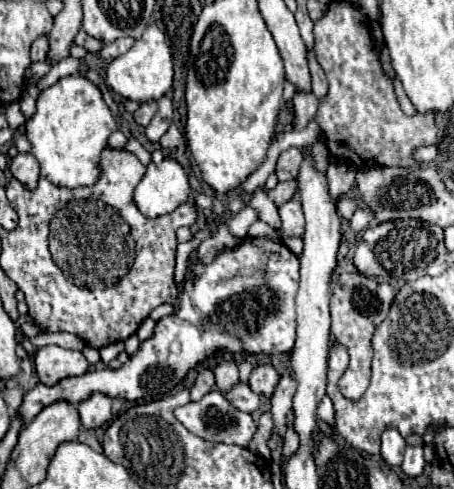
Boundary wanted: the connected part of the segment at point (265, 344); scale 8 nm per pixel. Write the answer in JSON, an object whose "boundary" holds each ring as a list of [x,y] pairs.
{"boundary":[[[248,237],[240,241],[234,249],[220,251],[212,263],[202,263],[194,259],[190,275],[184,281],[184,289],[180,295],[178,311],[170,317],[164,317],[156,323],[154,335],[140,343],[138,351],[130,355],[130,359],[118,367],[118,369],[96,369],[88,371],[80,377],[68,377],[56,383],[54,387],[46,387],[38,383],[32,391],[26,393],[24,403],[20,405],[20,415],[24,423],[30,423],[44,407],[66,401],[72,405],[82,403],[90,393],[106,393],[110,399],[126,399],[126,401],[138,401],[144,397],[158,397],[174,387],[178,387],[192,369],[196,369],[200,363],[204,363],[210,357],[216,357],[218,353],[230,353],[232,357],[240,359],[244,353],[254,355],[282,355],[292,353],[294,337],[296,337],[296,293],[298,293],[298,277],[300,277],[300,255],[290,251],[282,241],[274,241],[268,237]]]}

